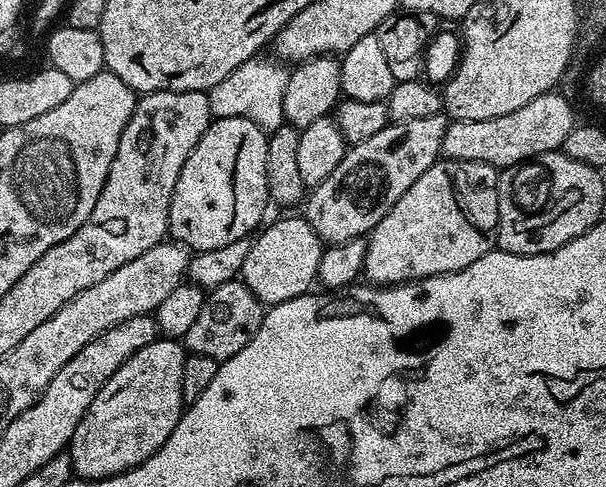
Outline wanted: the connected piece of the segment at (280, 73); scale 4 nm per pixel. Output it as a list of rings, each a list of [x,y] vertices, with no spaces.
[[[256,58],[246,60],[229,78],[217,82],[207,92],[209,110],[215,118],[249,118],[260,130],[272,133],[285,123],[283,110],[285,106],[285,86],[287,85],[288,69],[278,59],[263,60]]]

